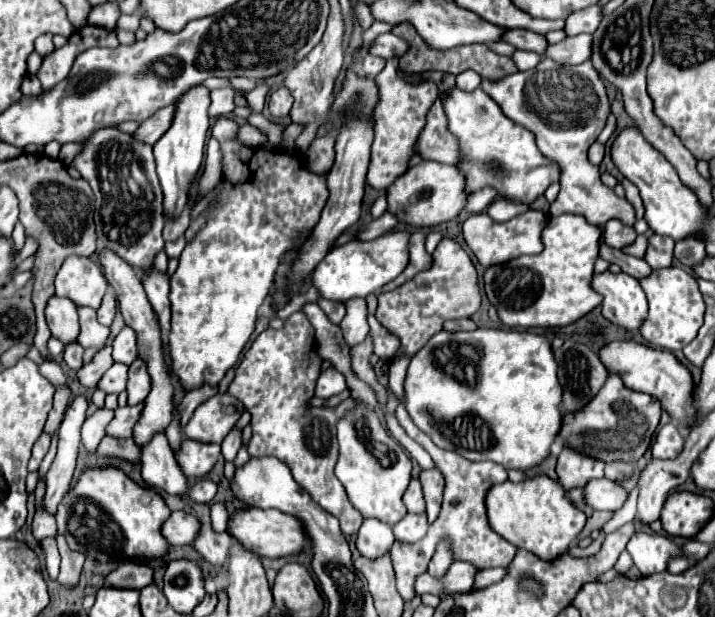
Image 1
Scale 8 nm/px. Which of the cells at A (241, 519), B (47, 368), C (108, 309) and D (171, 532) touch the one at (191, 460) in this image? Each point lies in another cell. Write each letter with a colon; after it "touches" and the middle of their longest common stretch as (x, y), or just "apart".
A: apart
B: apart
C: apart
D: apart

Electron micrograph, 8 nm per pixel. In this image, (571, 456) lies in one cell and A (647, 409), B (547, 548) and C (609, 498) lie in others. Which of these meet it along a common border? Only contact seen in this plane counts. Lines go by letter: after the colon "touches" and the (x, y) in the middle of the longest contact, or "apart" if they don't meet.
A: touches (584, 454)
B: touches (562, 486)
C: touches (593, 479)

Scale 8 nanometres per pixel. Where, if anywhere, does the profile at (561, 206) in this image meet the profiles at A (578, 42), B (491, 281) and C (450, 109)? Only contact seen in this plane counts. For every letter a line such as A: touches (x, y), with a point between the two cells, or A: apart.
A: touches (565, 64)
B: touches (577, 214)
C: touches (525, 128)

